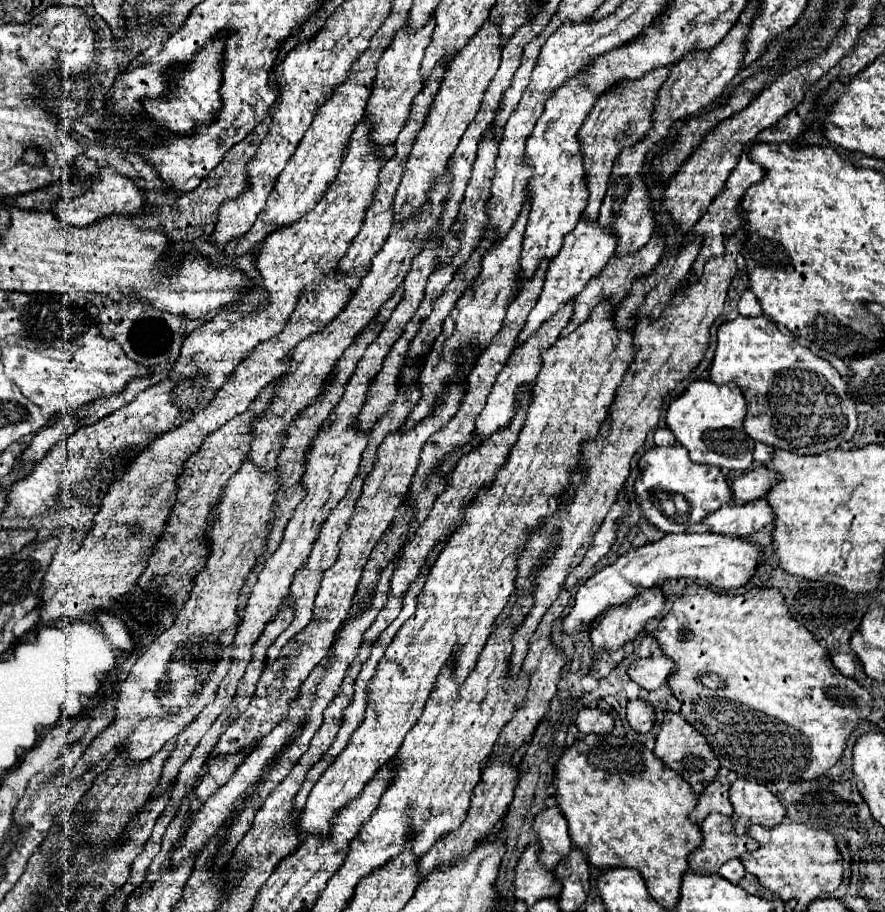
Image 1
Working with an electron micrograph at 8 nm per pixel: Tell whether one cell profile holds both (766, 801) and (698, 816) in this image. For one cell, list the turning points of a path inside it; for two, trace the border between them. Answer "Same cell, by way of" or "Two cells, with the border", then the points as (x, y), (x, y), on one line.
Two cells, with the border (732, 817), (734, 815), (734, 807), (730, 800), (729, 789), (733, 781)

